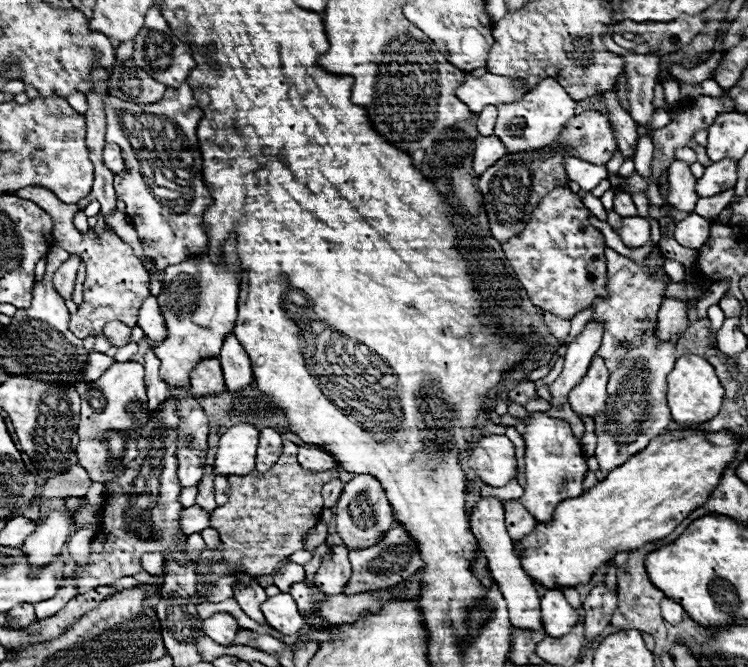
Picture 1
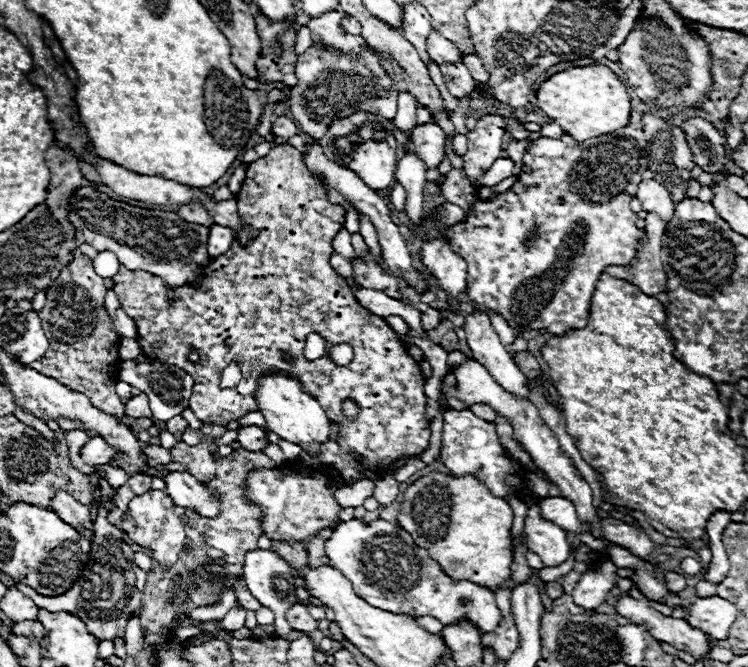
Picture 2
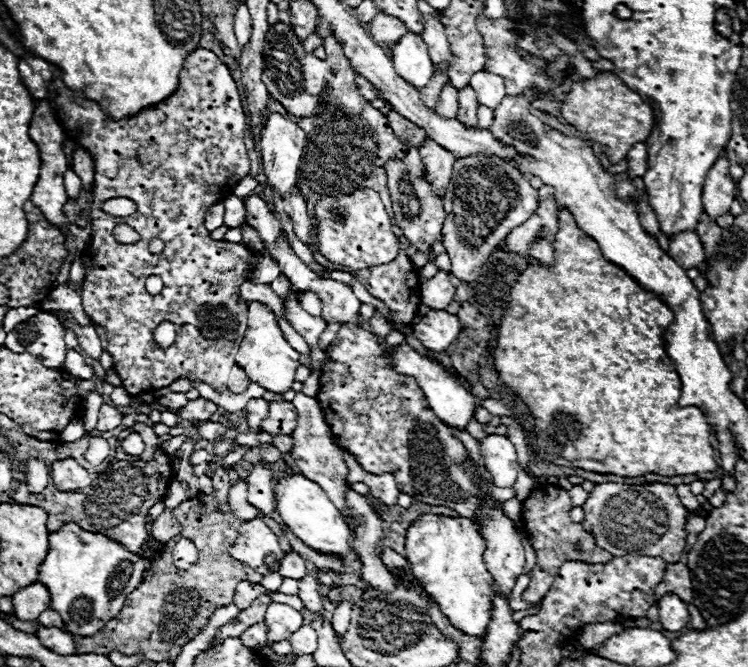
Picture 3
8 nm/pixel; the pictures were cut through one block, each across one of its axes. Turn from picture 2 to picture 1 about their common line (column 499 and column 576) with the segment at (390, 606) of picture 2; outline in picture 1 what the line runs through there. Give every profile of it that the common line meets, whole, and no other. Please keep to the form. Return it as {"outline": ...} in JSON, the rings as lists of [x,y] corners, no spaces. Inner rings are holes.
{"outline":[[[548,590],[542,596],[542,624],[548,636],[562,638],[572,632],[580,620],[580,612],[572,608],[560,590]]]}

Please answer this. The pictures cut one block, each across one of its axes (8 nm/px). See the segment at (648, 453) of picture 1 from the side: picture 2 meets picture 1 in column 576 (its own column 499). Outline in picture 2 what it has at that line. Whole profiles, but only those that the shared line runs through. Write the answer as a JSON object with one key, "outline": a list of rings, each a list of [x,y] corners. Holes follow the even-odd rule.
{"outline":[[[430,472],[418,478],[402,496],[398,524],[410,532],[414,542],[428,550],[428,554],[442,566],[442,570],[454,580],[468,580],[478,586],[494,588],[500,586],[504,580],[510,578],[510,564],[512,564],[512,508],[500,496],[494,496],[484,482],[474,478],[472,474],[466,476],[448,476],[440,472]]]}

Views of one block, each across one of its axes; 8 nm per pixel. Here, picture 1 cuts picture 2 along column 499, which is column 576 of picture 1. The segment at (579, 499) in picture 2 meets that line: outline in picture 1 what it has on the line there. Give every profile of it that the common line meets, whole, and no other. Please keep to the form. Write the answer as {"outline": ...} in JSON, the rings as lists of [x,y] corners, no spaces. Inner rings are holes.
{"outline":[[[592,358],[586,376],[570,390],[568,402],[572,410],[580,416],[594,416],[596,412],[604,410],[604,402],[608,398],[606,384],[608,384],[608,368],[602,358]]]}

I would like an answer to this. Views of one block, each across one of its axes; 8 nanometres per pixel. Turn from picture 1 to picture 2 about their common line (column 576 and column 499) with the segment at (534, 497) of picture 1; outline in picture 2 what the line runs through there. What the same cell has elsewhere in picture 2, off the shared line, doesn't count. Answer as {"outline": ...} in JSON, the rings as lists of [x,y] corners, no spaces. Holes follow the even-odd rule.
{"outline":[[[450,408],[444,410],[440,460],[456,476],[464,476],[464,474],[478,476],[488,486],[488,490],[492,490],[492,494],[500,494],[500,498],[508,498],[512,492],[524,498],[522,490],[526,486],[524,482],[526,470],[506,456],[506,450],[502,448],[500,438],[496,434],[494,422],[486,422],[470,410],[464,410],[464,412],[450,410]]]}

